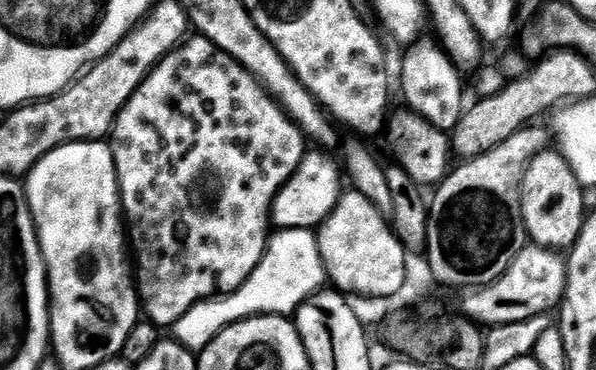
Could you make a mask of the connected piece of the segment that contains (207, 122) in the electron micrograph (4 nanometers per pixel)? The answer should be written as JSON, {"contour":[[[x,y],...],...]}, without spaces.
{"contour":[[[201,35],[192,37],[183,40],[177,48],[171,50],[170,54],[148,74],[144,83],[136,87],[132,99],[124,103],[120,115],[114,121],[114,128],[111,129],[108,138],[116,163],[118,190],[122,196],[122,212],[125,224],[128,226],[128,241],[132,246],[132,261],[136,266],[140,309],[156,324],[167,325],[167,327],[175,326],[177,321],[199,302],[209,302],[219,295],[232,294],[248,280],[253,269],[265,255],[268,234],[272,229],[272,210],[276,195],[286,186],[290,176],[298,170],[298,164],[308,152],[307,138],[278,102],[266,92],[261,81],[208,38]]]}

